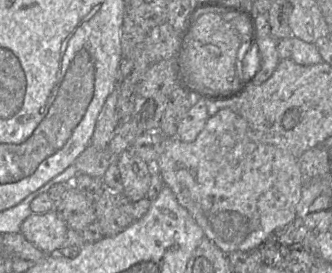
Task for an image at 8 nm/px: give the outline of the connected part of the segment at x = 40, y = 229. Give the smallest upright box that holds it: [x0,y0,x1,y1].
[20,209,68,255]

